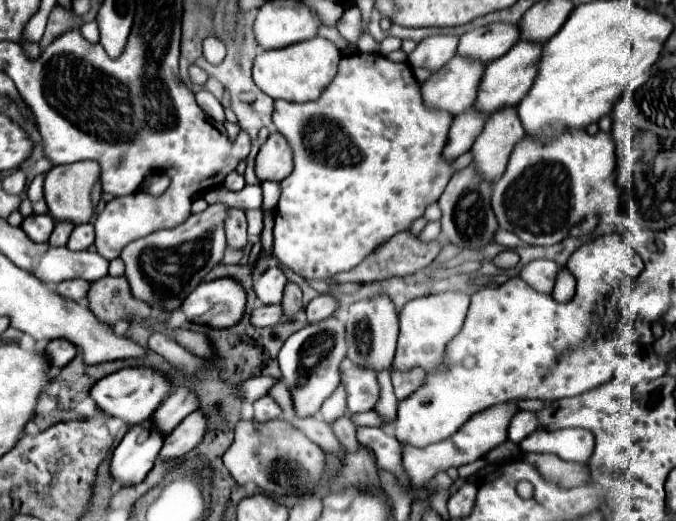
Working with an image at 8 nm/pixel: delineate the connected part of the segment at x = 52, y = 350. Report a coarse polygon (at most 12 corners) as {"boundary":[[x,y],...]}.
{"boundary":[[50,341],[46,351],[52,365],[64,367],[78,353],[70,341]]}

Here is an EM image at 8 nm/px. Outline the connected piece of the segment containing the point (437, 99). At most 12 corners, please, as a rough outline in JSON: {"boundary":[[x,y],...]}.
{"boundary":[[452,57],[422,83],[424,101],[452,115],[476,101],[484,61]]}

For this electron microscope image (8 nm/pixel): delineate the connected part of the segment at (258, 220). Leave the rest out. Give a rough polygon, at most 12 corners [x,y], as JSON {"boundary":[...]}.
{"boundary":[[246,211],[250,241],[262,233],[262,211]]}

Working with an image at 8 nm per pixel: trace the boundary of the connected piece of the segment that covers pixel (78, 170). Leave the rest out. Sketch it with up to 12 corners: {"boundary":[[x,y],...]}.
{"boundary":[[96,161],[56,165],[44,181],[56,221],[88,223]]}

